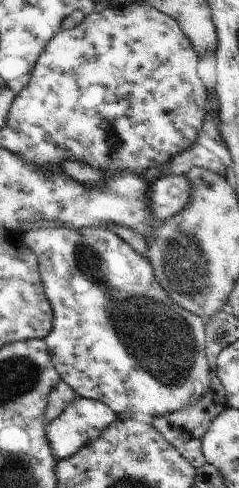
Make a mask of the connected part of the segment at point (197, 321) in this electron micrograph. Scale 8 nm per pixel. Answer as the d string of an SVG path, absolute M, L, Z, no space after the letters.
M36 228L23 234L24 244L34 252L39 260L39 271L44 290L52 310L54 320L50 334L45 341L52 356L52 364L62 381L66 382L78 397L94 399L106 404L112 412L119 417L122 414L134 414L135 417L150 419L152 416L164 416L166 412L186 410L188 406L196 404L210 388L210 364L205 351L206 332L205 319L182 308L178 303L172 302L166 291L160 286L158 279L153 276L150 261L142 254L138 254L122 237L109 228L82 228L80 231L70 228Z

